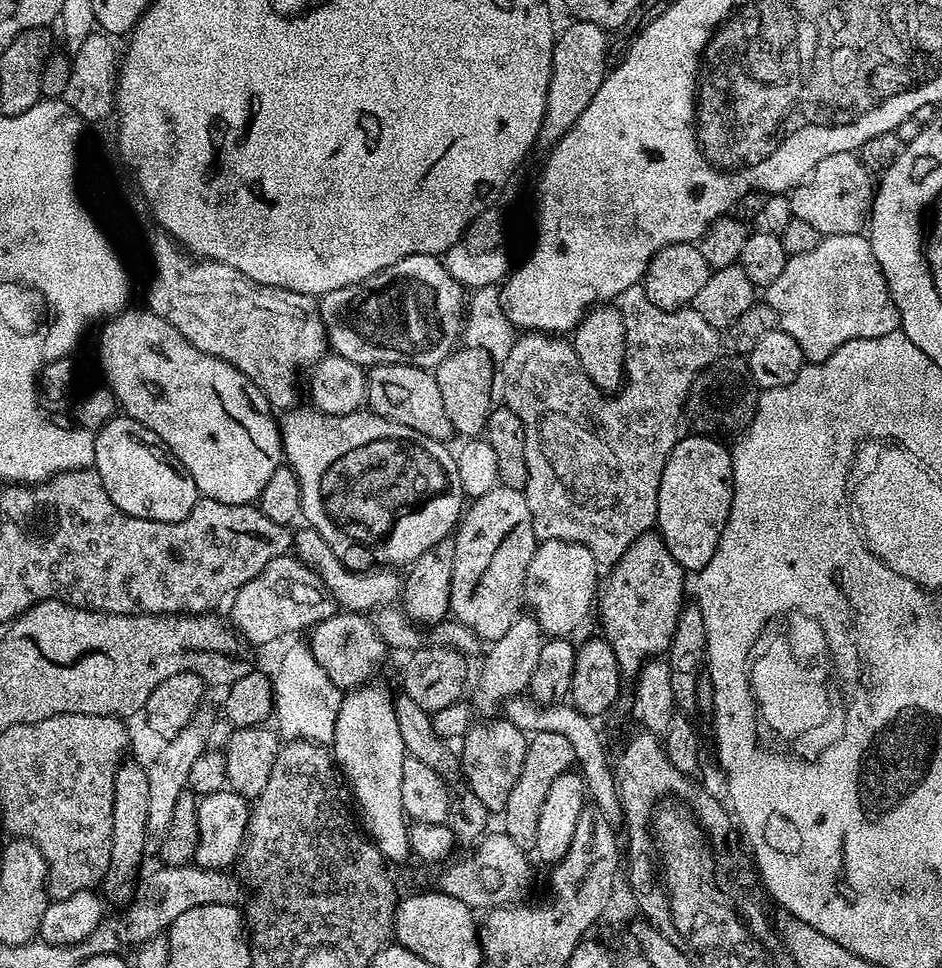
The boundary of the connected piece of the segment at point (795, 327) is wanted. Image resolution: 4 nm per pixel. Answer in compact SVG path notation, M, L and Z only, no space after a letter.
M864 234L825 236L814 250L789 256L786 266L782 266L782 274L778 274L778 279L770 282L766 290L766 303L772 307L774 314L778 314L779 331L790 334L790 338L798 342L805 361L813 363L823 363L846 342L882 338L900 327L900 315L892 304L882 266L878 266L878 258L874 258L871 239Z

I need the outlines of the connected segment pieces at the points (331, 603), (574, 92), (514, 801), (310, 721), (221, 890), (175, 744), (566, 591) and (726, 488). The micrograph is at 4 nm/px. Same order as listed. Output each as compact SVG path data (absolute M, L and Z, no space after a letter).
M292 554L274 558L274 562L270 562L262 574L250 578L246 586L236 591L231 597L231 604L230 623L252 646L280 640L291 632L307 633L318 622L338 611L336 599L328 593L320 575Z
M585 20L571 21L571 25L557 35L555 49L551 58L550 86L547 90L546 114L539 128L537 147L550 150L572 128L582 111L601 88L608 73L608 36L607 31Z
M538 732L529 739L526 762L522 762L522 774L518 774L518 782L514 782L514 790L510 790L510 798L506 801L502 813L502 831L522 849L535 849L538 817L542 814L543 804L546 803L546 793L557 778L573 771L576 763L574 746L570 746L569 739L564 738L562 734Z
M307 643L292 644L285 650L274 671L272 691L274 724L285 741L313 740L315 744L325 746L333 743L342 692L326 678L326 670L322 670Z
M195 864L186 867L162 866L137 887L132 901L127 905L124 924L129 938L134 944L161 935L178 916L195 906L236 904L239 901L240 884L221 869L200 868Z
M201 706L192 721L188 723L174 739L163 745L164 749L147 765L148 781L150 782L150 806L146 817L146 830L149 841L159 842L164 839L166 830L170 830L170 821L174 815L174 805L178 803L178 794L188 788L190 766L194 766L197 758L206 751L207 740L210 738L210 726L218 719L208 706Z
M541 540L537 543L536 552L533 554L530 560L530 566L528 567L528 573L524 579L524 600L526 601L527 607L528 604L530 607L531 615L535 616L536 620L540 624L540 629L542 629L545 634L552 638L564 638L572 632L584 619L588 616L588 611L593 611L594 601L598 595L598 575L596 576L596 568L598 569L598 561L596 560L594 554L586 546L581 544L575 544L574 542L566 542L565 540Z
M685 434L670 450L670 458L666 458L666 466L662 470L662 482L658 486L658 510L655 527L664 540L666 550L685 570L685 573L696 574L714 558L714 550L718 550L718 542L726 522L730 518L730 506L734 498L734 466L732 453L723 448L719 439L699 434Z

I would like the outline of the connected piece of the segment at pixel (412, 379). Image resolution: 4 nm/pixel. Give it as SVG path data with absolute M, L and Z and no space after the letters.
M378 364L369 367L367 407L376 415L410 426L426 438L448 442L454 433L446 409L442 407L442 393L438 390L435 375L427 368L415 368L412 364Z

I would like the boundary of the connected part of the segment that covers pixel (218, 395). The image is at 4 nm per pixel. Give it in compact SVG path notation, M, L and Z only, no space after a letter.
M129 307L123 312L116 313L104 326L105 328L100 332L100 368L104 371L103 383L116 396L117 405L122 409L123 415L146 426L154 434L158 434L158 438L176 455L180 465L190 474L190 478L194 478L196 491L201 497L227 504L252 504L259 501L266 482L270 482L270 474L274 474L274 470L282 462L284 445L280 435L280 424L272 417L273 409L267 398L258 390L258 386L251 384L233 364L198 350L190 341L182 338L182 334L178 334L178 330L170 326L170 322L158 318L158 314L154 314L147 307Z

